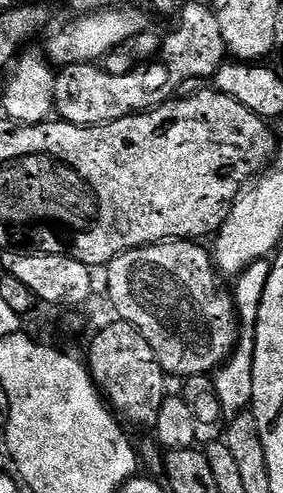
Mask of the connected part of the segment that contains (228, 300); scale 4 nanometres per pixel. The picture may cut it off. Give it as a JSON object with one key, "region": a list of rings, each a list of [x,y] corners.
{"region":[[[162,241],[159,245],[147,245],[141,249],[128,249],[122,255],[118,255],[112,261],[109,261],[106,266],[108,297],[112,300],[113,307],[116,308],[115,316],[121,321],[130,323],[140,332],[142,339],[146,339],[146,343],[150,343],[150,347],[154,351],[158,363],[164,368],[165,374],[171,375],[173,378],[176,376],[180,377],[179,379],[187,379],[215,374],[216,370],[232,356],[232,353],[236,350],[236,341],[240,338],[240,318],[236,315],[236,303],[233,294],[229,290],[228,293],[224,290],[223,283],[225,284],[225,282],[216,268],[213,254],[209,250],[207,253],[200,245],[203,244],[196,241]]]}

